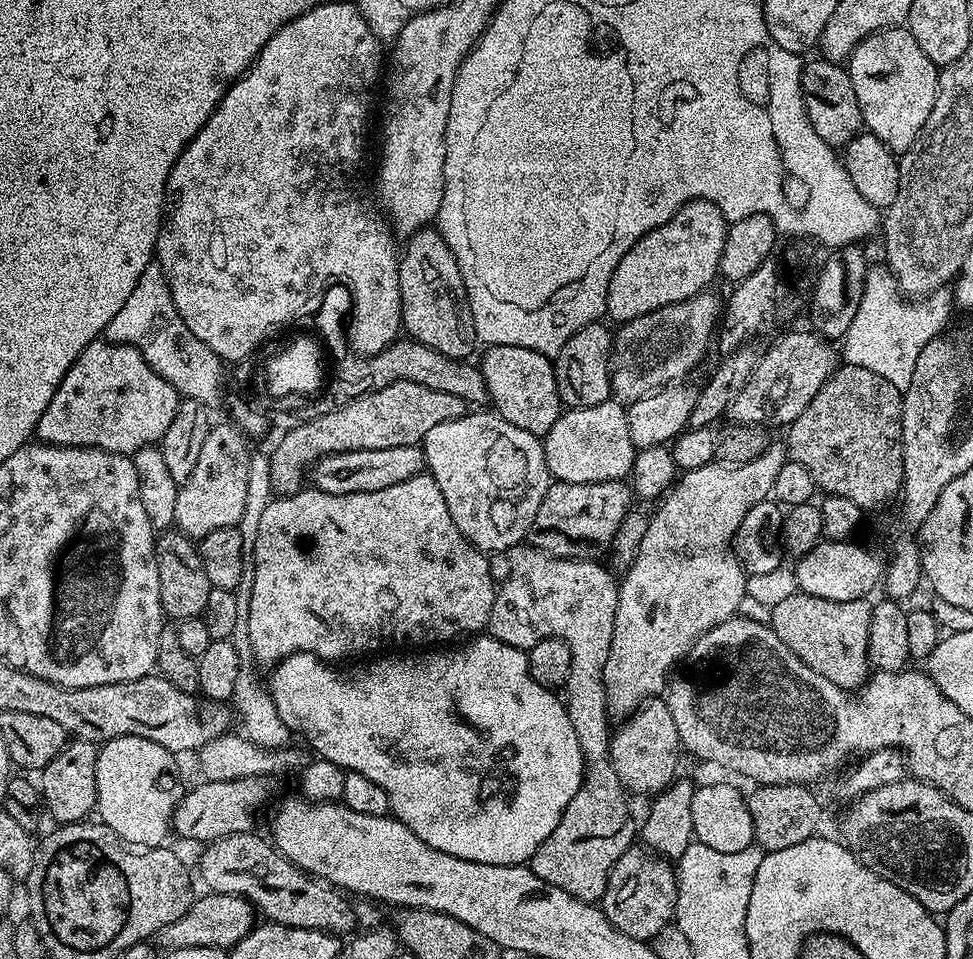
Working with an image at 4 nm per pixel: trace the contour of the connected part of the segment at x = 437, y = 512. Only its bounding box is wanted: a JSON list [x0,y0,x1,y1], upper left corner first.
[246,474,497,666]

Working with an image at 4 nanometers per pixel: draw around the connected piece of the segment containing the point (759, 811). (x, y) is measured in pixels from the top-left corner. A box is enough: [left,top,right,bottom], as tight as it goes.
[747,784,824,853]

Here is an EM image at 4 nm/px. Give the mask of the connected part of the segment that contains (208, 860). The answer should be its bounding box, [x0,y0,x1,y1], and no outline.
[200,831,357,938]

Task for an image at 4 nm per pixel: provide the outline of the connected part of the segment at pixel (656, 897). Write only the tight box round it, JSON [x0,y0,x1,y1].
[602,846,677,942]

